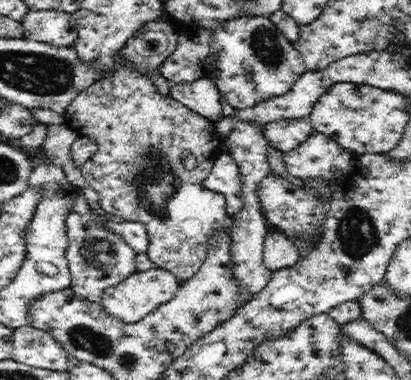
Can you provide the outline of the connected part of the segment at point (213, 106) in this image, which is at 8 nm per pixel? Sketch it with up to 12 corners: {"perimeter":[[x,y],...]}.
{"perimeter":[[208,77],[170,82],[165,95],[209,120],[221,113]]}

